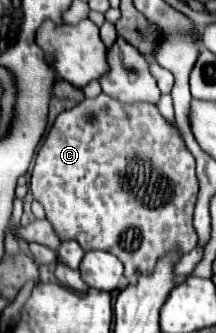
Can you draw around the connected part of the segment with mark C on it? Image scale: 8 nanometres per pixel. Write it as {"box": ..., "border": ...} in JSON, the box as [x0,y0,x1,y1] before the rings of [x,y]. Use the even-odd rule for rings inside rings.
{"box":[30,95,198,285],"border":[[[98,95],[96,99],[84,99],[56,117],[36,155],[30,191],[46,209],[46,219],[62,241],[74,239],[84,251],[100,249],[116,255],[126,269],[124,277],[134,285],[140,275],[152,273],[166,253],[178,251],[186,255],[196,247],[192,211],[198,195],[198,179],[194,167],[194,157],[180,133],[164,121],[158,107],[146,103],[122,107],[122,103],[114,103],[108,95]]]}

